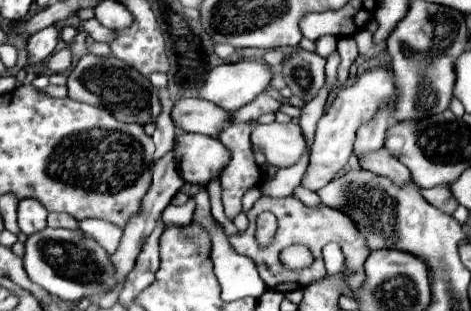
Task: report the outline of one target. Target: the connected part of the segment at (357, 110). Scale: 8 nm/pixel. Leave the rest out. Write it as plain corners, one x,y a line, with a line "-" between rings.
378,65
374,69
368,69
366,73
362,73
354,85
344,87
336,93
336,97
332,99
330,107
326,109
326,113
320,117
318,127
316,127
316,139
312,145
312,153
310,153
310,165
306,169
306,175
302,179
302,185
310,191
318,191
324,185
328,185
332,181
332,177
344,169
346,161
352,155
352,143
356,139
356,131
360,125
364,125
366,121
372,121
372,117
376,117
376,113
380,111
382,105
394,109
396,105
396,79
392,69

